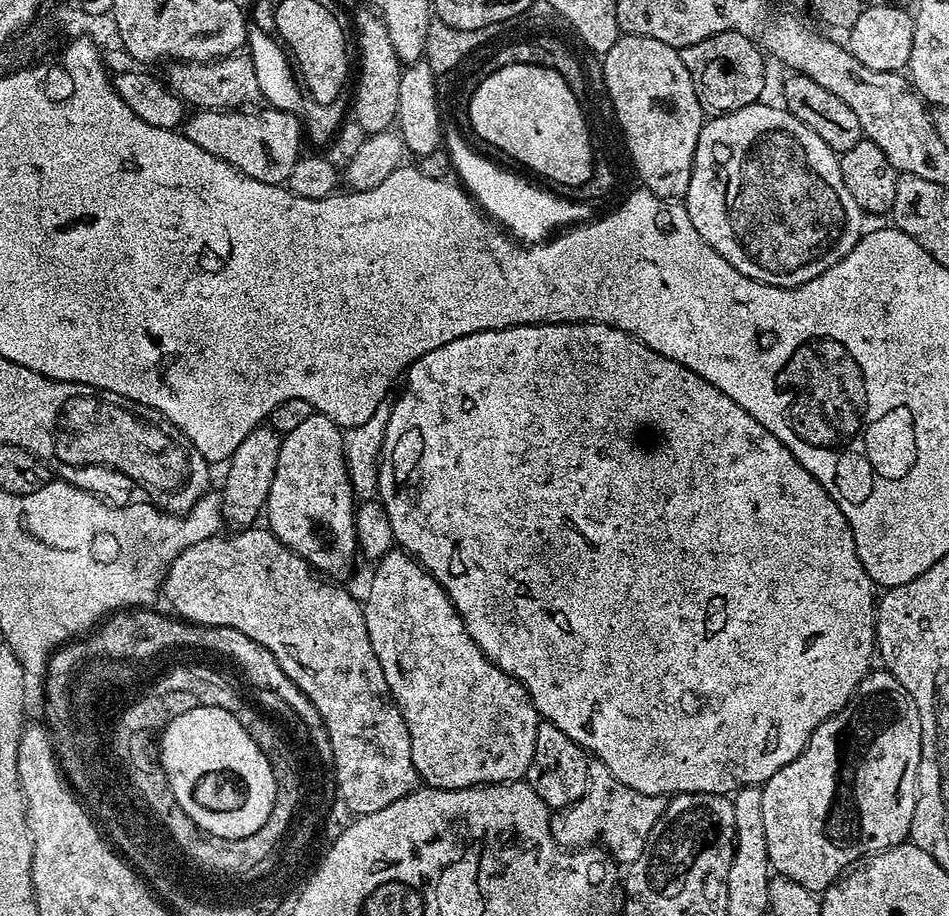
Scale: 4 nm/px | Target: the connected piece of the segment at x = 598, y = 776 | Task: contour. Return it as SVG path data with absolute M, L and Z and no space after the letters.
M593 759L588 766L588 785L582 798L578 798L578 802L574 802L569 808L553 811L548 817L548 825L554 842L561 848L565 850L591 848L599 841L617 865L627 866L633 864L639 856L644 855L644 847L648 845L648 835L662 818L665 803L665 797L642 794L638 790L626 786L626 782L618 782L618 778L614 778L614 774L610 774L610 770L606 770L604 763Z

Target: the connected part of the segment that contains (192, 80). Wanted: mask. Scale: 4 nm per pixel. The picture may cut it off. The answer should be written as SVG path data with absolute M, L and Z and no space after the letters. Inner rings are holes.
M248 54L221 56L218 60L172 62L167 68L166 83L170 91L196 110L240 110L261 99L254 64Z

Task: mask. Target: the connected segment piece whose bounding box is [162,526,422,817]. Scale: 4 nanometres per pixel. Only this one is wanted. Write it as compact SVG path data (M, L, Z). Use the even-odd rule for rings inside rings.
M249 526L233 531L233 533L233 536L217 534L206 538L206 542L198 542L195 546L182 550L182 554L178 554L178 558L174 558L174 562L168 568L168 573L164 576L163 599L168 599L169 606L173 608L171 611L177 617L210 627L232 627L246 637L253 639L254 642L260 643L274 656L278 666L288 676L289 681L317 708L317 712L325 724L329 744L332 747L334 788L338 793L338 799L346 805L353 817L374 814L374 810L382 810L382 806L390 806L390 802L398 802L398 798L406 798L406 794L410 794L421 787L422 781L414 766L414 758L410 754L410 730L406 730L406 722L386 686L386 678L382 674L378 654L374 654L374 646L370 646L370 634L366 630L361 601L359 599L356 601L346 589L339 588L336 585L339 583L319 575L315 568L311 568L301 556L294 554L294 550L286 547L273 532L268 531L267 527Z

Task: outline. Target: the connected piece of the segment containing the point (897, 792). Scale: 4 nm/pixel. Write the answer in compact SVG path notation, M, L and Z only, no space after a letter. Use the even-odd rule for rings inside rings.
M887 670L869 671L864 681L856 687L856 692L848 707L836 712L814 730L810 742L782 770L778 770L760 788L762 794L762 822L766 829L766 854L771 871L777 876L790 878L790 882L798 882L806 890L822 894L831 884L840 879L845 872L849 871L857 862L877 853L884 852L888 848L905 843L909 839L914 818L914 806L916 805L916 779L918 778L918 762L920 761L920 735L922 734L922 718L918 718L918 706L914 706L914 698L906 694L902 682L894 678Z

